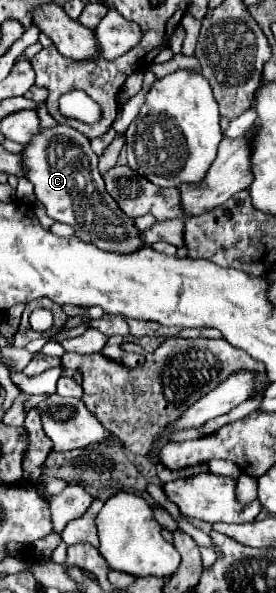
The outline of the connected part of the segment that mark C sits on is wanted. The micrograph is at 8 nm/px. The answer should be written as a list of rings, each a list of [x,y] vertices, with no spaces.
[[[70,126],[40,128],[38,136],[34,136],[22,150],[22,168],[26,178],[34,184],[38,202],[46,206],[48,216],[70,224],[80,240],[92,242],[100,250],[122,254],[134,252],[142,246],[134,220],[128,218],[106,194],[104,180],[98,172],[98,158],[90,148],[90,140],[78,130]]]

